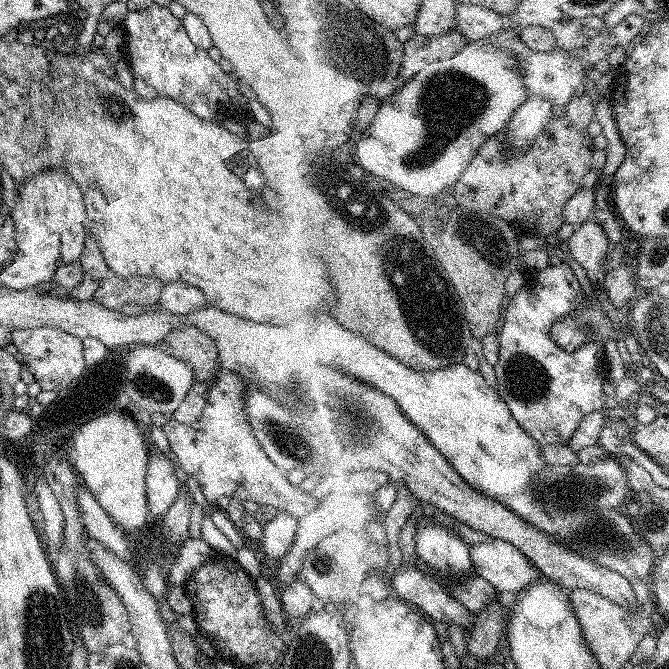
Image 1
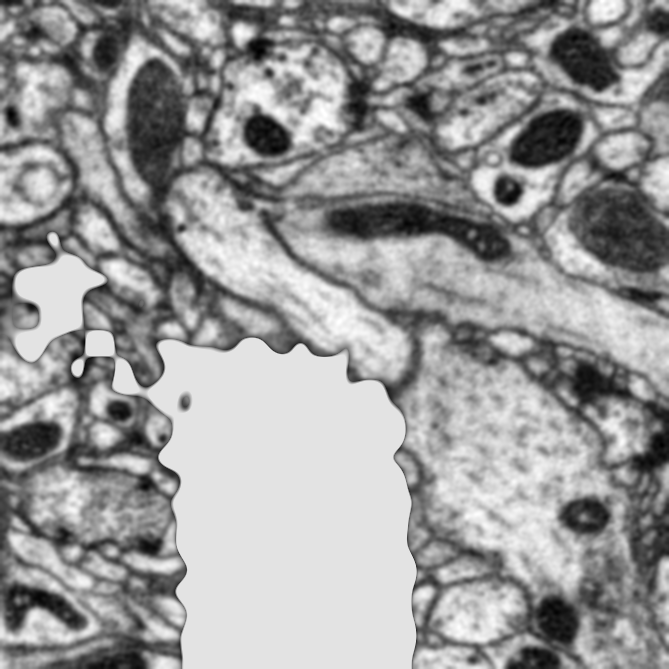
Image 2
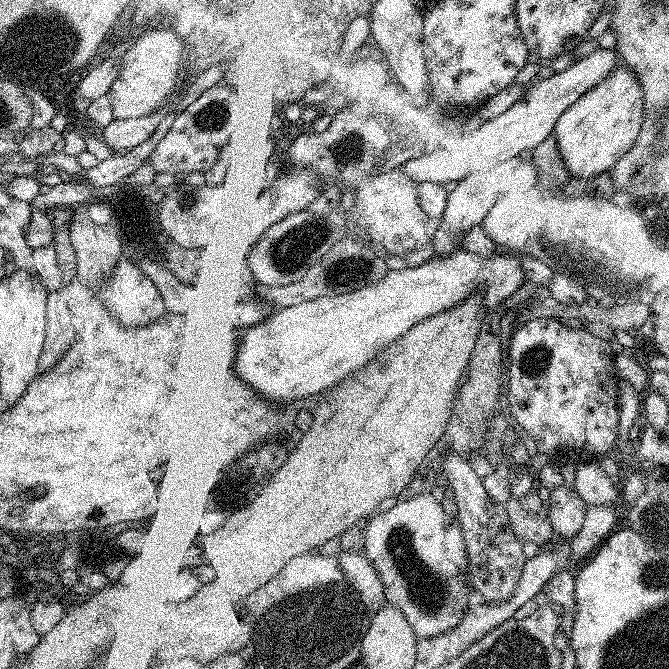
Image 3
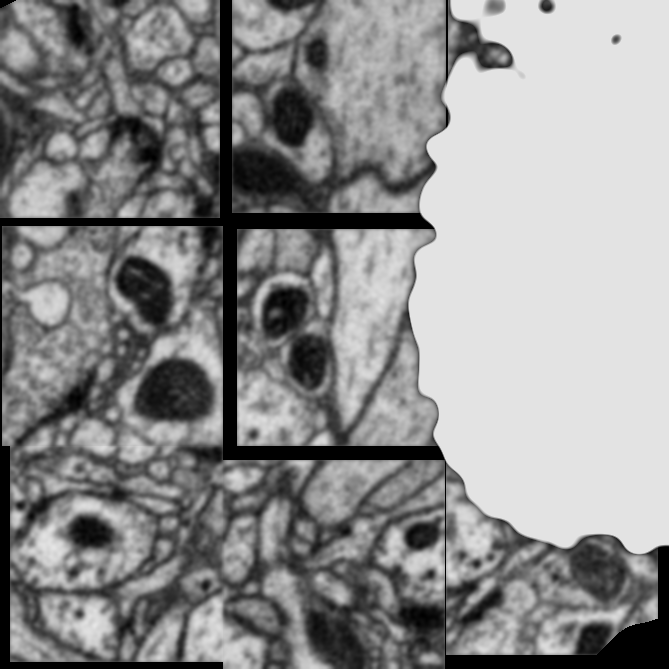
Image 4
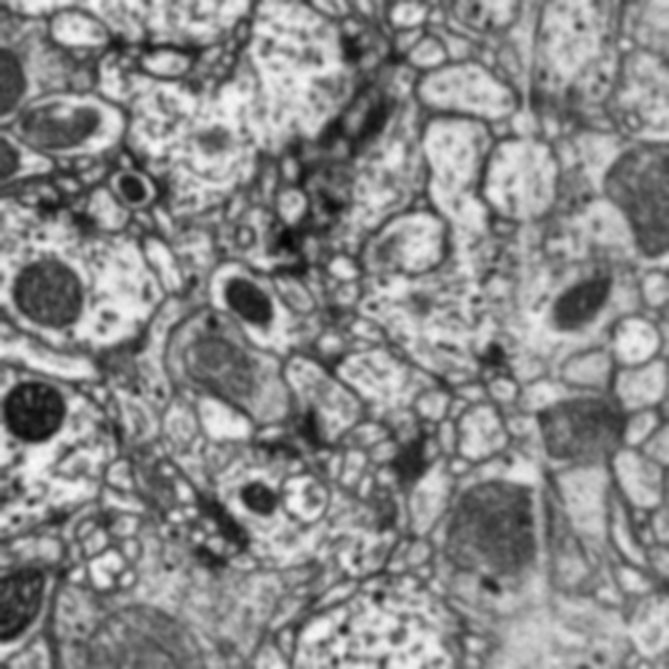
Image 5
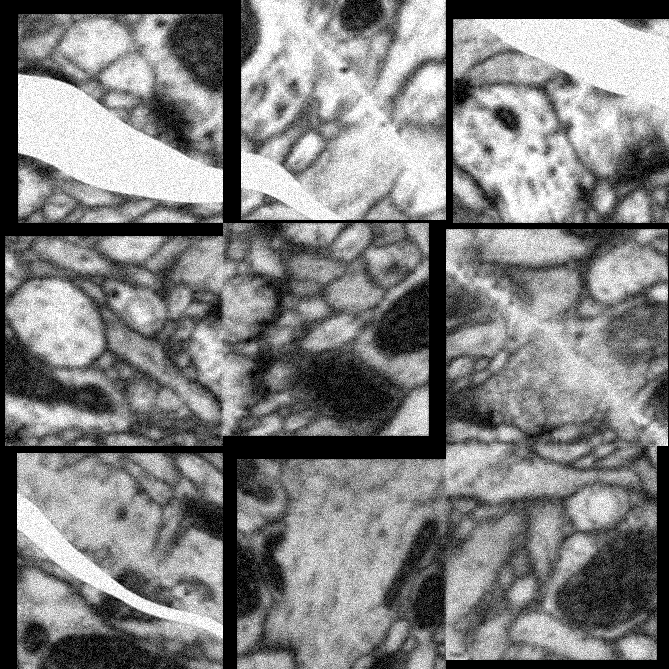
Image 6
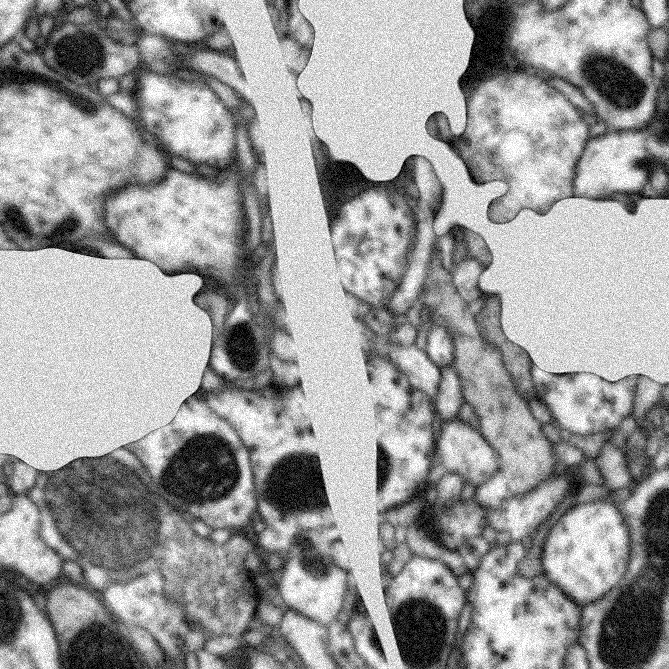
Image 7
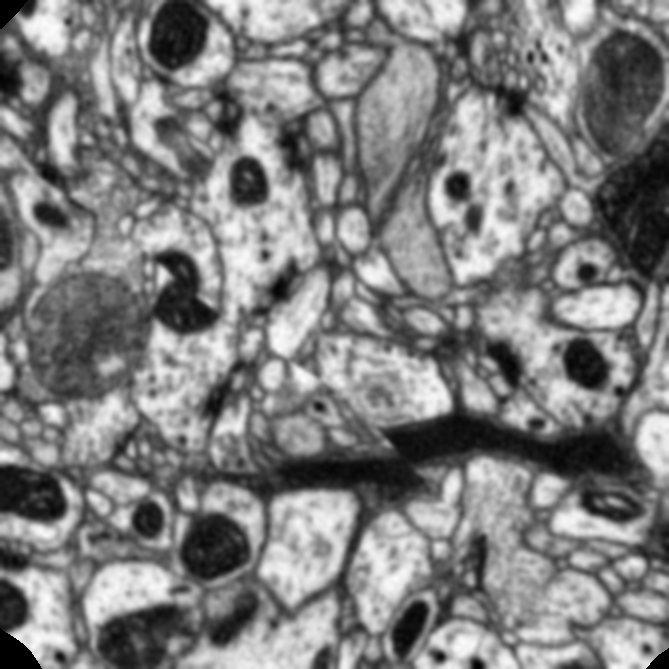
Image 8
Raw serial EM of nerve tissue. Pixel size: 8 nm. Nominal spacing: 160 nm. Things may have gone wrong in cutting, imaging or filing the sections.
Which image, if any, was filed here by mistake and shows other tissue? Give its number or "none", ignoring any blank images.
5

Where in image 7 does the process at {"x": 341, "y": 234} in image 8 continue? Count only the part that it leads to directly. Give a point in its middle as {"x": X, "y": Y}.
{"x": 448, "y": 402}

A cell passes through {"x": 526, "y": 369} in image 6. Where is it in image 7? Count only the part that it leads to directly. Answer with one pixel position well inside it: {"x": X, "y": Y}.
{"x": 99, "y": 508}

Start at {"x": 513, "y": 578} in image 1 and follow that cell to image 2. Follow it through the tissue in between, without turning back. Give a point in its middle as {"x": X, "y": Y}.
{"x": 101, "y": 238}

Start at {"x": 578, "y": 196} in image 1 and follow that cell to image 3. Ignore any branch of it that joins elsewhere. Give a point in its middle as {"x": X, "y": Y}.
{"x": 567, "y": 512}

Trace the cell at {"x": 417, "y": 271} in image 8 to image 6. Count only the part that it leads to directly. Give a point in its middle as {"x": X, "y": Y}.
{"x": 536, "y": 65}

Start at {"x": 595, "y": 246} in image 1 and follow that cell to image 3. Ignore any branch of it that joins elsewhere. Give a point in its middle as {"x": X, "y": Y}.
{"x": 594, "y": 485}

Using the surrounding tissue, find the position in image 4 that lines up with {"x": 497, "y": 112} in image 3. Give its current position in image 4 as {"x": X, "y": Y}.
{"x": 166, "y": 550}

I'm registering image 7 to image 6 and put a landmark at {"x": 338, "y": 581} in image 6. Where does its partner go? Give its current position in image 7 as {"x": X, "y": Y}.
{"x": 61, "y": 167}

